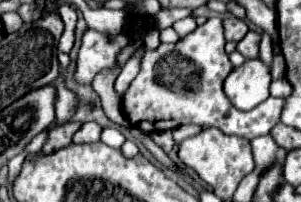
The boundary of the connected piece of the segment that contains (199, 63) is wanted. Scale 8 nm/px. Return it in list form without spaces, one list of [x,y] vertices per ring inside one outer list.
[[[212,16],[206,24],[198,26],[180,42],[160,44],[156,50],[146,50],[140,74],[134,78],[122,98],[122,108],[128,122],[148,134],[174,130],[182,124],[214,126],[224,134],[246,140],[270,134],[270,130],[280,122],[284,98],[268,98],[264,104],[248,112],[236,110],[222,90],[226,76],[234,68],[228,60],[228,54],[224,52],[224,44],[226,38],[222,30],[222,18]]]

